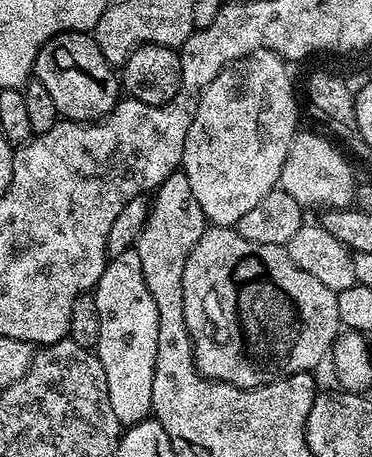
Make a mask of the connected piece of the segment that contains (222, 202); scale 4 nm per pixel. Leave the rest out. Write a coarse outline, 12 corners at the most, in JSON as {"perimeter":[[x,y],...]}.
{"perimeter":[[288,61],[226,64],[181,170],[230,228],[276,191],[300,127]]}

